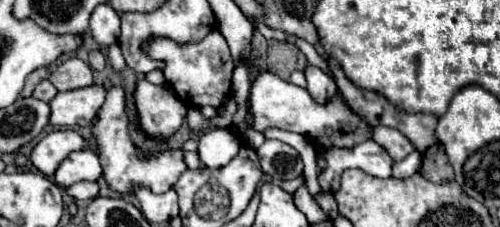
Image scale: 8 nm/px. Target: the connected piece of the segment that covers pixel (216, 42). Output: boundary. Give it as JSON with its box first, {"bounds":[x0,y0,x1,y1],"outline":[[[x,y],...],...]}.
{"bounds":[141,28,233,106],"outline":[[[213,28],[201,42],[175,42],[167,36],[157,36],[141,42],[141,50],[147,52],[153,60],[163,60],[167,68],[163,70],[167,84],[175,90],[175,94],[187,106],[221,106],[231,96],[231,74],[233,74],[233,60],[229,54],[229,46],[225,36]]]}

